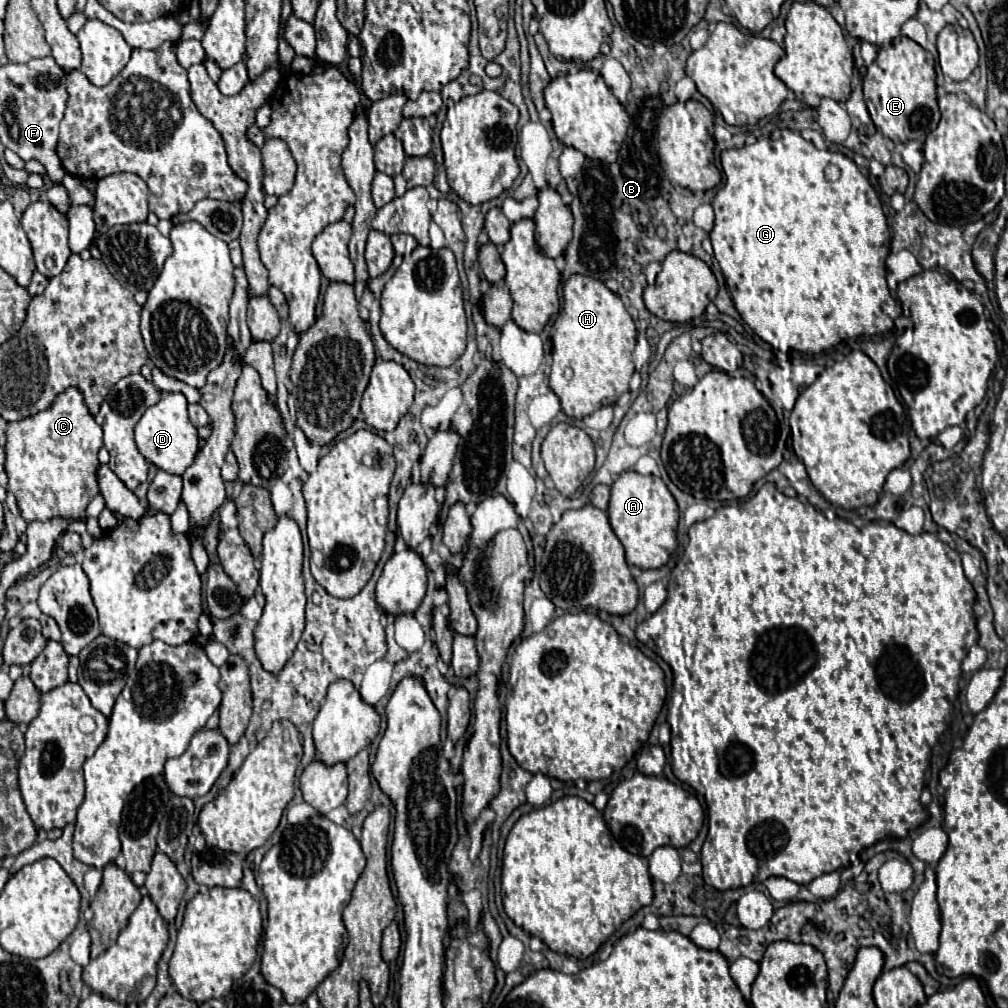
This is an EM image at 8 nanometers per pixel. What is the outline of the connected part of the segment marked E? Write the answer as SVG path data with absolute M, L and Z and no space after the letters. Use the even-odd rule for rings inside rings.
M901 37L879 49L877 59L867 67L863 93L869 115L877 129L891 141L923 141L939 123L939 107L935 95L935 61L909 37Z

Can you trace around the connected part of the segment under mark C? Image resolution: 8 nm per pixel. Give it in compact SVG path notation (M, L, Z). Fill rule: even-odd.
M73 387L67 389L65 393L61 393L55 399L51 409L11 423L7 427L5 435L7 435L5 473L9 477L9 489L17 499L21 517L27 523L29 521L47 521L57 515L69 517L69 519L83 519L83 511L87 509L89 501L99 493L97 453L103 447L103 429L95 423L93 415L87 411L87 407L83 403L83 395Z

